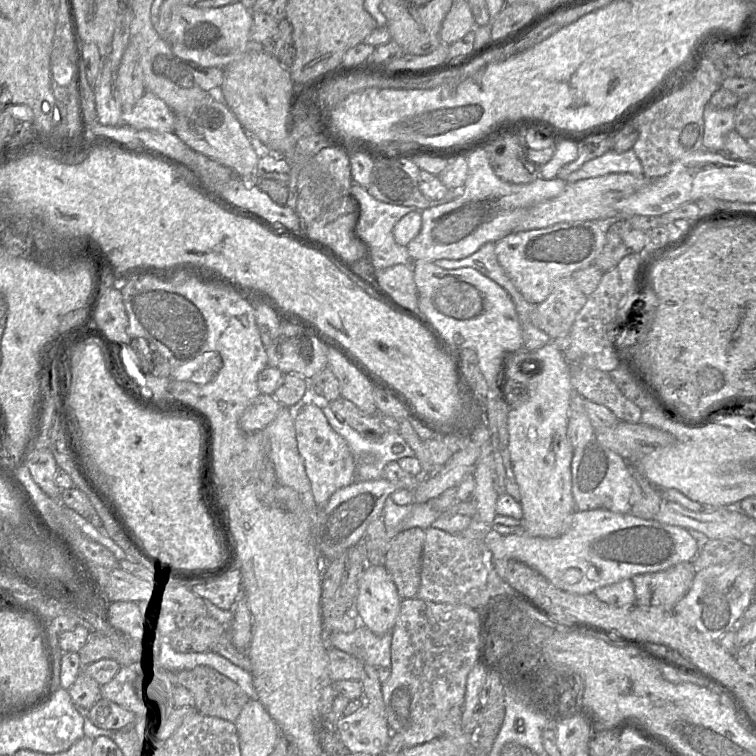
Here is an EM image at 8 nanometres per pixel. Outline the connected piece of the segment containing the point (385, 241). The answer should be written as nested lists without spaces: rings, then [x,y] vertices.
[[[355,183],[351,186],[350,194],[358,202],[360,209],[354,231],[356,236],[367,246],[367,260],[375,270],[389,268],[397,264],[412,265],[414,261],[407,248],[395,241],[393,229],[402,217],[417,209],[379,201],[371,196],[366,188]]]

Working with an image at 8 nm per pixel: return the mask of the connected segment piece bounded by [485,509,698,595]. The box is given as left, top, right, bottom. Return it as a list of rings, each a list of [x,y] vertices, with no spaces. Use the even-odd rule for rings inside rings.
[[[604,509],[574,511],[569,528],[559,537],[542,538],[529,535],[501,535],[491,530],[485,545],[493,560],[514,559],[539,572],[555,587],[572,594],[586,595],[596,589],[630,579],[638,574],[667,570],[681,563],[691,562],[697,555],[697,540],[682,527],[663,524],[629,514],[618,514]]]

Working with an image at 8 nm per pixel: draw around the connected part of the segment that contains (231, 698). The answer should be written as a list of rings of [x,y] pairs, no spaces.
[[[207,665],[177,671],[177,685],[190,688],[199,711],[216,713],[233,721],[251,699],[235,680]]]

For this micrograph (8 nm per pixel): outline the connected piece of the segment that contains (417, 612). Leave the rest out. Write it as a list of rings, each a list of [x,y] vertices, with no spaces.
[[[404,599],[392,629],[391,675],[382,684],[386,718],[392,732],[403,735],[405,748],[427,743],[435,738],[435,725],[441,713],[454,706],[463,708],[469,672],[478,662],[478,614],[475,609],[460,604]]]

